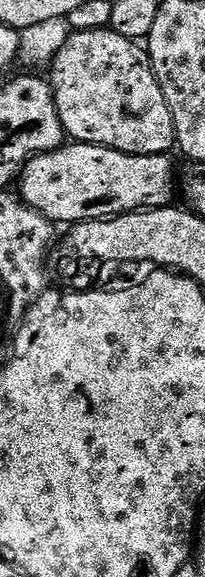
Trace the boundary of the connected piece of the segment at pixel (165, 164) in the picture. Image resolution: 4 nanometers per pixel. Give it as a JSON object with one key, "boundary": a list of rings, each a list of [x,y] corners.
{"boundary":[[[72,141],[56,151],[47,151],[30,159],[18,176],[18,194],[27,207],[42,213],[56,225],[75,225],[91,219],[110,219],[132,211],[167,207],[173,202],[172,194],[175,196],[178,191],[178,167],[172,164],[172,158],[171,154],[127,155],[109,147]]]}

